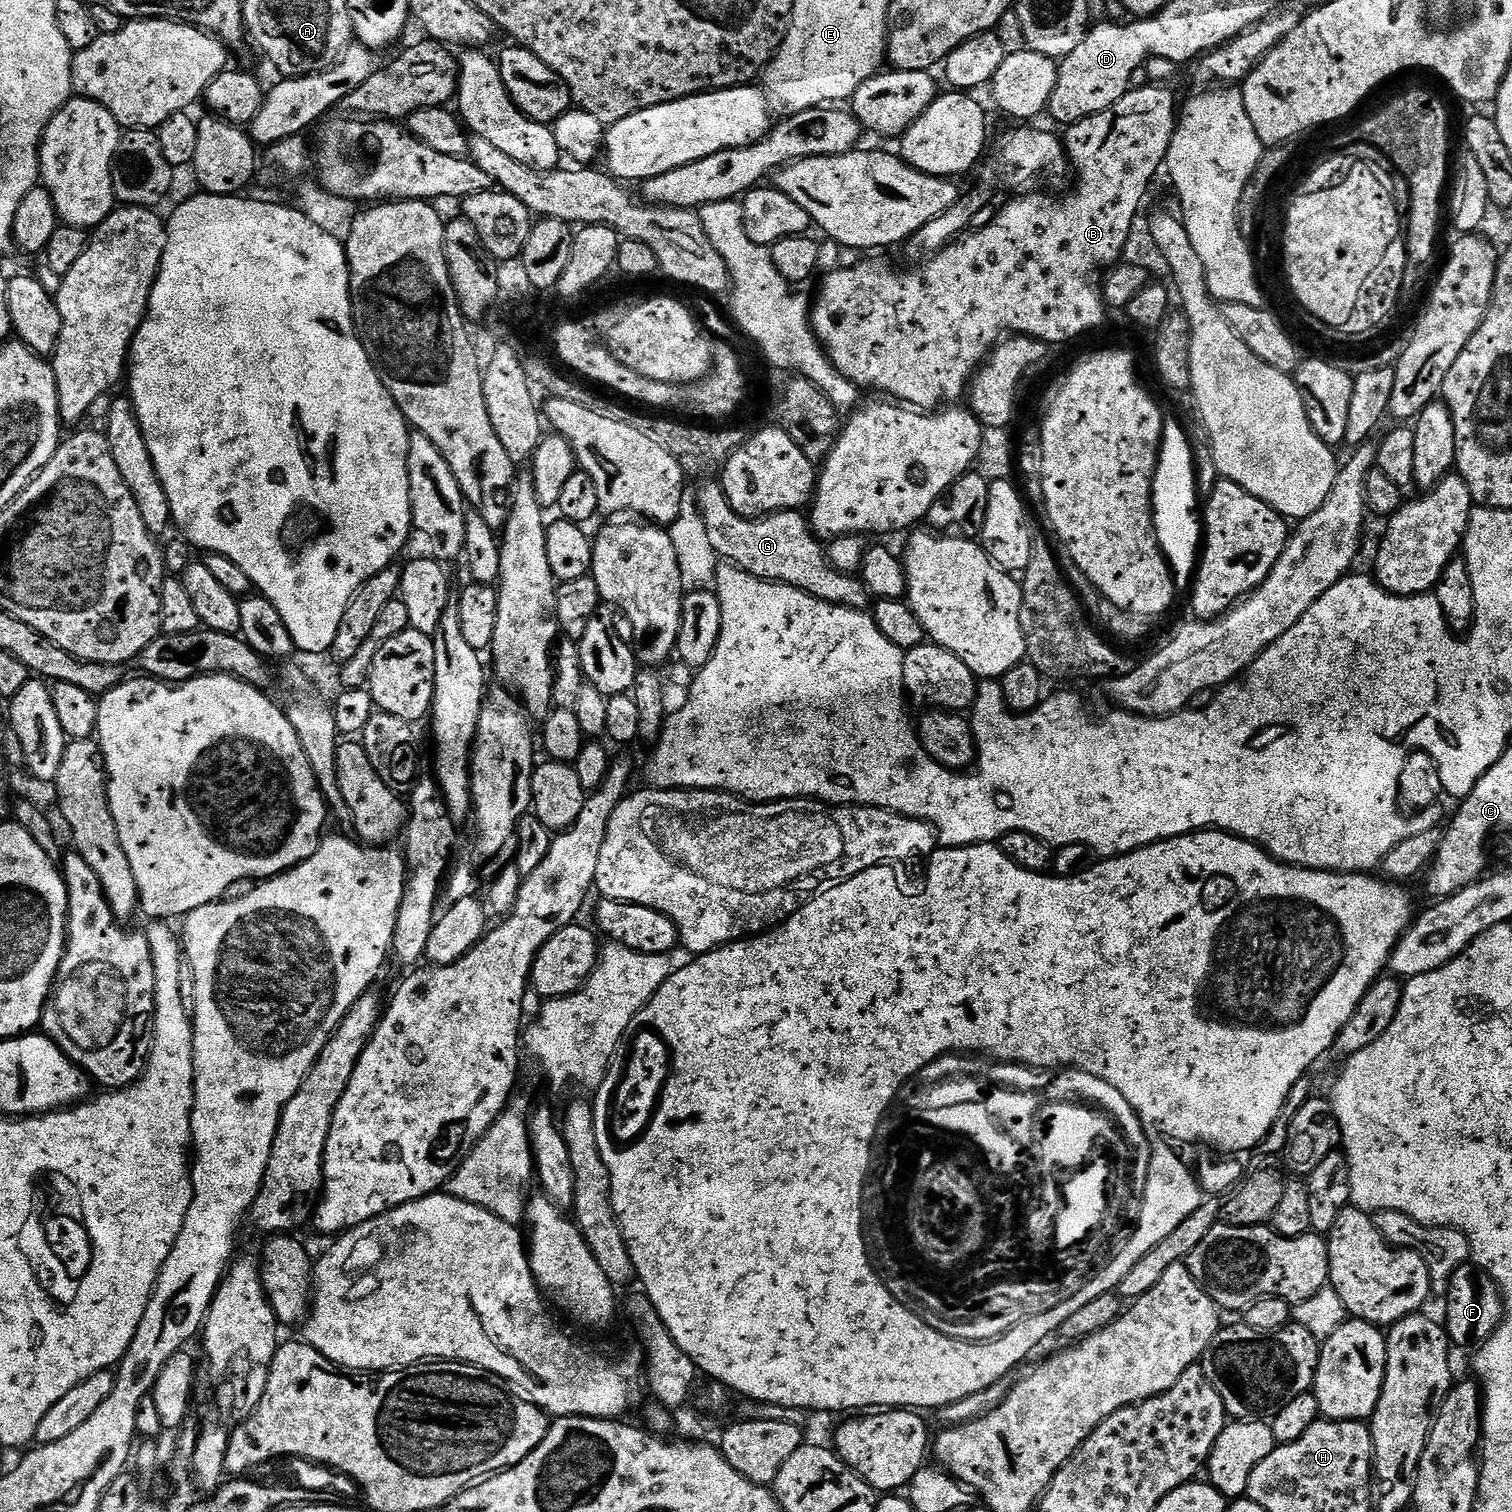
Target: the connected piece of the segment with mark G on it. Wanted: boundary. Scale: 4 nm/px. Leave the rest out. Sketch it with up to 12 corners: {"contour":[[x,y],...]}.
{"contour":[[723,483],[695,489],[721,561],[861,610],[803,511],[739,516]]}

